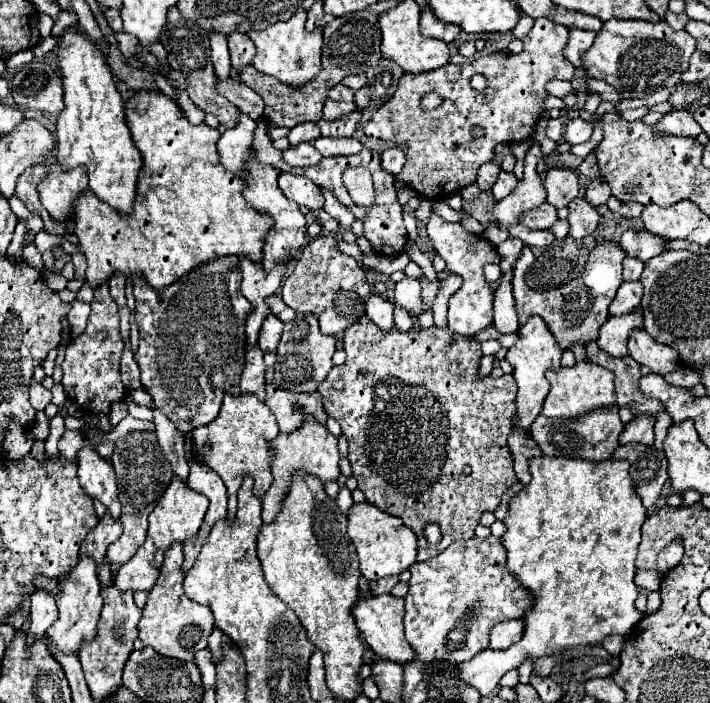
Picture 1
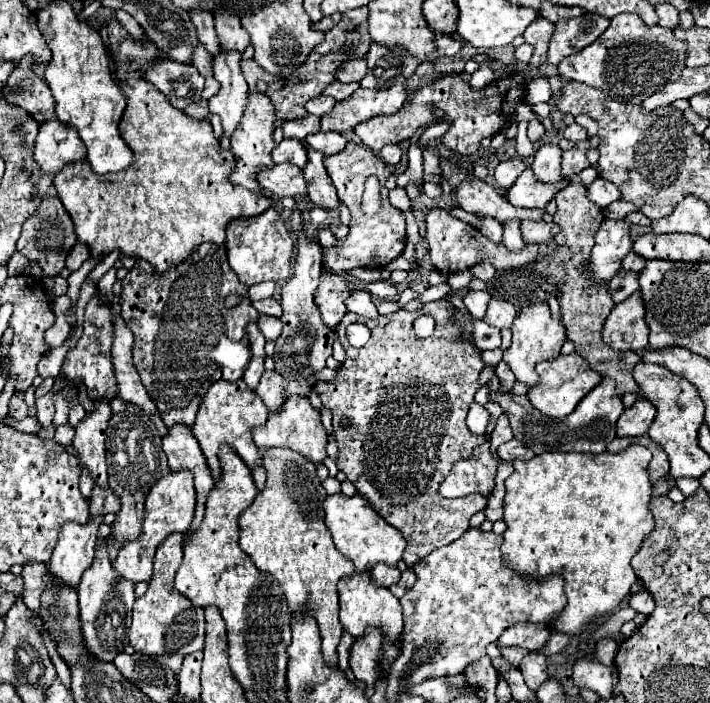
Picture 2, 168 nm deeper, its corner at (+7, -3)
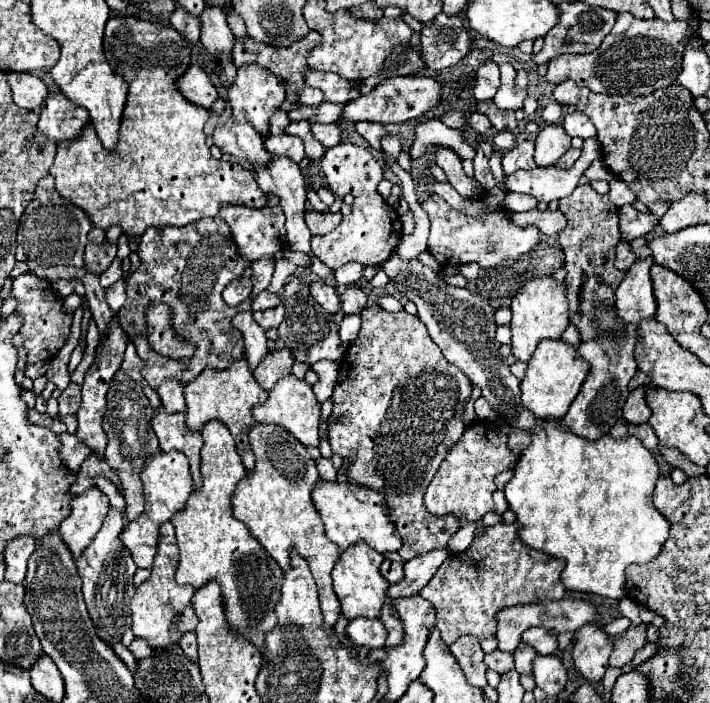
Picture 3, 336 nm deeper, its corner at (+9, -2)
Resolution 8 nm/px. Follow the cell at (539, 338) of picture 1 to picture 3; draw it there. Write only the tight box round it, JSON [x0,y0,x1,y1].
[512,277,568,363]

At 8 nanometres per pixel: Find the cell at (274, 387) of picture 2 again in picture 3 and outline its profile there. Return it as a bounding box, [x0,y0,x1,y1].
[254,349,294,391]

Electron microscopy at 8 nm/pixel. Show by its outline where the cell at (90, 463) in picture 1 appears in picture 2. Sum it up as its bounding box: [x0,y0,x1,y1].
[72,400,112,488]

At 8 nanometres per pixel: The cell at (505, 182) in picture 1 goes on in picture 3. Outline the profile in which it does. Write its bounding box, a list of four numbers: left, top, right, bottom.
[502,141,534,175]

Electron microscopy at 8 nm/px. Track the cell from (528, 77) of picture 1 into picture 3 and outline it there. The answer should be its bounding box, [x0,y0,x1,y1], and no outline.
[354,121,388,151]

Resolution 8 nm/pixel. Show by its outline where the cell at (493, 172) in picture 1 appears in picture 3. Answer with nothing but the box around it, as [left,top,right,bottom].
[474,141,494,189]

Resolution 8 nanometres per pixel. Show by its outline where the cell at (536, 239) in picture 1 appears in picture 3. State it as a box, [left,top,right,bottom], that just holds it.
[512,211,566,235]

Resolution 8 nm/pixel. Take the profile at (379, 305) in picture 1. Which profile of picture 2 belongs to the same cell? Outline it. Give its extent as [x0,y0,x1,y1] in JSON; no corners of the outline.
[346,290,378,318]

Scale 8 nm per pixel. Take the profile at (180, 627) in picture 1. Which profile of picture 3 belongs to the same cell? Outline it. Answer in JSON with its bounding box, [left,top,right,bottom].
[132,521,198,649]

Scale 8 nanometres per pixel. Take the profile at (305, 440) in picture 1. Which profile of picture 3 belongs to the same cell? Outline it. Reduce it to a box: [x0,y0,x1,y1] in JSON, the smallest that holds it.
[252,375,320,447]

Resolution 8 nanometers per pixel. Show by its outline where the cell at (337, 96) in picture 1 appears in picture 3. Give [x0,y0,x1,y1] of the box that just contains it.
[306,69,360,103]

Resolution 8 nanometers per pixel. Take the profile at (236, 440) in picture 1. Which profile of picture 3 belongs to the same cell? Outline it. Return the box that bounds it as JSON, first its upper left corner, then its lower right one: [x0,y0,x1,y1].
[184,359,268,471]

